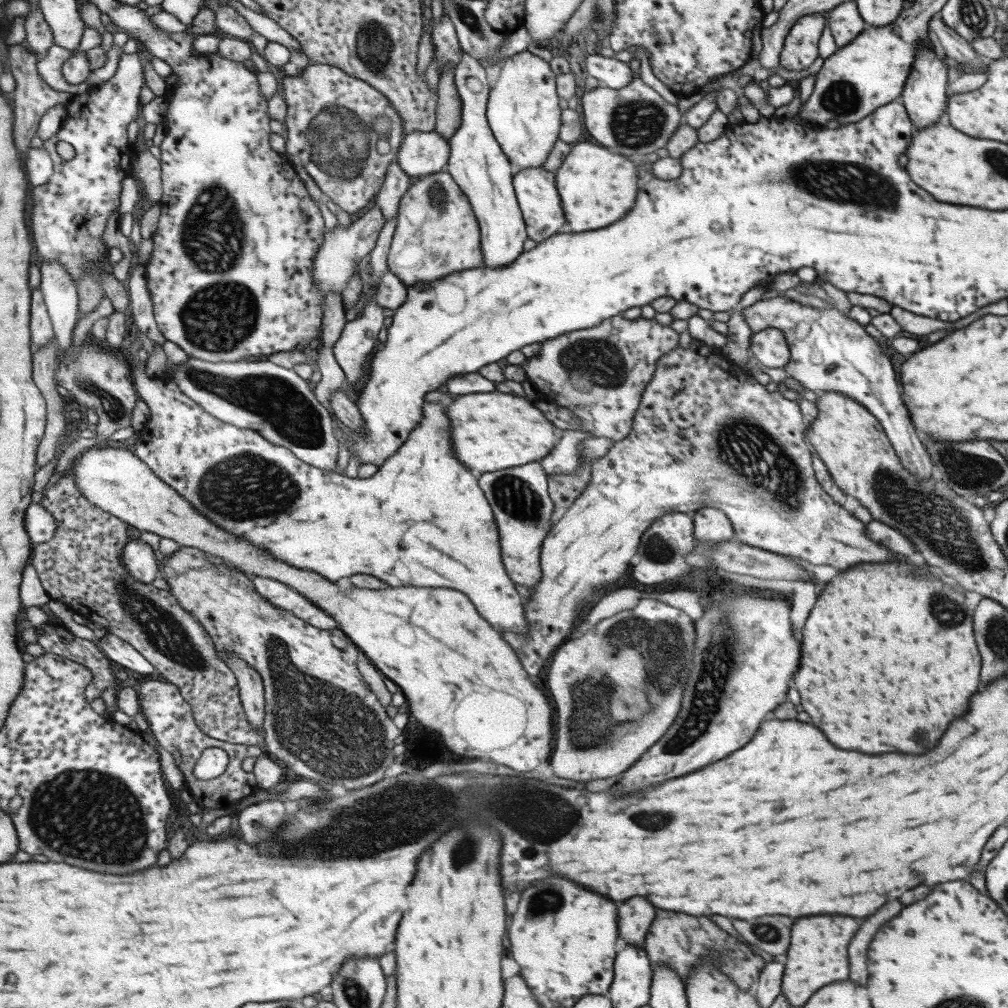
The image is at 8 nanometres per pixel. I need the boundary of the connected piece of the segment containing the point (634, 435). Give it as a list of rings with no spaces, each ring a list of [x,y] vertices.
[[[692,339],[687,348],[676,346],[667,354],[664,354],[656,362],[655,372],[644,388],[639,406],[633,415],[629,435],[615,441],[605,455],[591,461],[591,478],[587,486],[583,489],[582,494],[573,501],[573,504],[567,508],[557,523],[551,525],[551,528],[542,540],[539,558],[542,573],[541,582],[537,586],[530,588],[529,597],[527,600],[524,600],[524,604],[526,604],[525,619],[529,623],[529,631],[526,632],[527,636],[517,636],[517,634],[511,634],[509,631],[501,633],[507,642],[515,644],[515,652],[519,652],[519,660],[523,664],[523,669],[527,670],[527,674],[529,676],[537,676],[541,672],[545,660],[551,656],[551,652],[569,639],[570,632],[575,628],[573,626],[575,618],[581,614],[581,610],[585,606],[585,599],[589,598],[590,592],[594,590],[594,586],[598,586],[597,589],[607,586],[607,584],[619,580],[627,572],[627,568],[630,568],[629,560],[636,553],[642,532],[654,519],[658,519],[663,513],[677,511],[691,515],[701,507],[711,506],[711,508],[719,508],[729,518],[735,536],[743,544],[757,546],[761,550],[769,550],[769,552],[783,554],[783,556],[797,556],[797,558],[803,558],[803,560],[807,560],[811,564],[829,564],[829,566],[835,566],[837,570],[845,570],[845,566],[858,565],[861,562],[879,563],[881,560],[883,562],[889,560],[889,562],[899,561],[900,563],[905,563],[903,561],[905,557],[890,552],[884,546],[871,540],[864,532],[864,524],[855,519],[852,513],[845,511],[842,505],[838,505],[821,488],[821,485],[816,481],[812,467],[813,448],[808,444],[805,436],[803,436],[805,429],[806,425],[803,422],[802,414],[796,401],[785,399],[777,390],[768,392],[747,370],[744,370],[729,359],[721,349]]]

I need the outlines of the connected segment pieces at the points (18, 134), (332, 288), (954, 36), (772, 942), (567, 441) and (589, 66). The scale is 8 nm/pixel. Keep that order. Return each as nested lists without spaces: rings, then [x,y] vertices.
[[[21,43],[11,45],[8,47],[8,56],[16,78],[16,90],[13,92],[14,111],[16,114],[15,121],[15,142],[17,148],[21,152],[25,153],[31,150],[31,142],[33,138],[37,136],[37,128],[39,128],[39,122],[41,118],[57,104],[67,106],[75,97],[75,92],[67,94],[65,92],[59,92],[55,90],[42,76],[38,69],[39,58],[31,51],[31,49],[21,46]]]
[[[375,205],[347,228],[337,226],[334,230],[326,232],[326,239],[318,250],[317,259],[314,262],[314,280],[323,289],[325,298],[329,297],[331,293],[341,294],[347,289],[349,281],[356,274],[359,262],[367,254],[371,254],[373,248],[377,246],[377,240],[381,236],[381,230],[383,230],[385,222],[387,222],[387,218],[383,214],[382,208]]]
[[[937,16],[928,20],[928,32],[931,34],[938,49],[956,63],[967,64],[975,70],[986,72],[986,60],[981,58],[972,49],[972,46],[962,36],[959,36],[952,28],[945,26]]]
[[[763,916],[759,922],[743,922],[733,920],[733,926],[741,938],[749,944],[755,944],[759,950],[773,955],[775,958],[782,958],[789,944],[789,926],[793,924],[787,916]]]
[[[565,430],[558,432],[559,436],[554,443],[550,454],[537,461],[545,475],[557,473],[574,473],[578,467],[578,442],[590,438],[588,432],[579,430]]]
[[[598,52],[587,54],[584,64],[585,72],[596,78],[601,87],[623,88],[633,78],[633,69],[629,63],[599,55]]]

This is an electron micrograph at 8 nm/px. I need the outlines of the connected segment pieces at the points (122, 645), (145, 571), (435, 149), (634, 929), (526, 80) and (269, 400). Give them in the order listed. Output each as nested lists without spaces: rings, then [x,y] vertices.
[[[107,633],[99,640],[99,646],[117,667],[130,669],[141,675],[153,675],[156,672],[155,666],[151,664],[150,660],[147,660],[133,645],[128,644],[121,637]]]
[[[134,536],[132,541],[127,543],[122,561],[130,574],[141,582],[151,584],[161,574],[153,548],[138,536]]]
[[[435,130],[405,136],[396,158],[409,177],[423,178],[446,170],[450,156],[450,142]]]
[[[641,896],[625,900],[617,908],[619,943],[642,946],[648,926],[654,919],[653,914],[655,914],[655,908]]]
[[[529,51],[505,57],[490,92],[487,116],[494,139],[510,158],[511,165],[516,164],[520,169],[542,167],[558,139],[562,110],[557,98],[555,78],[547,62]]]
[[[191,357],[184,363],[174,365],[170,377],[181,387],[185,396],[190,396],[207,412],[219,417],[219,420],[238,425],[239,428],[255,429],[273,444],[290,448],[301,460],[324,471],[337,468],[337,454],[341,446],[333,430],[331,413],[321,404],[316,393],[311,392],[307,379],[301,378],[295,370],[277,366],[266,359],[254,362],[209,362]]]

